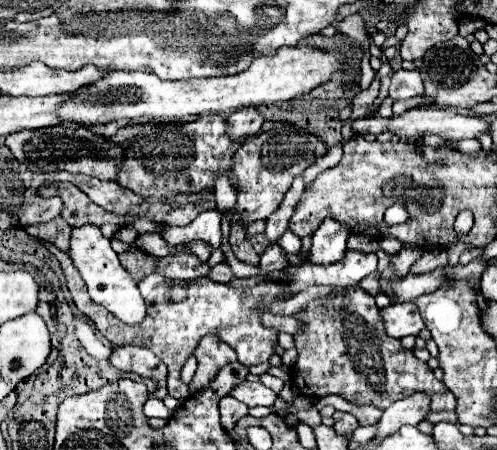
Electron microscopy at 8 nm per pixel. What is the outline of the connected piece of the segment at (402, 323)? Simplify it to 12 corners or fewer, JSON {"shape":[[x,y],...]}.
{"shape":[[413,302],[381,308],[391,338],[415,336],[425,328]]}

